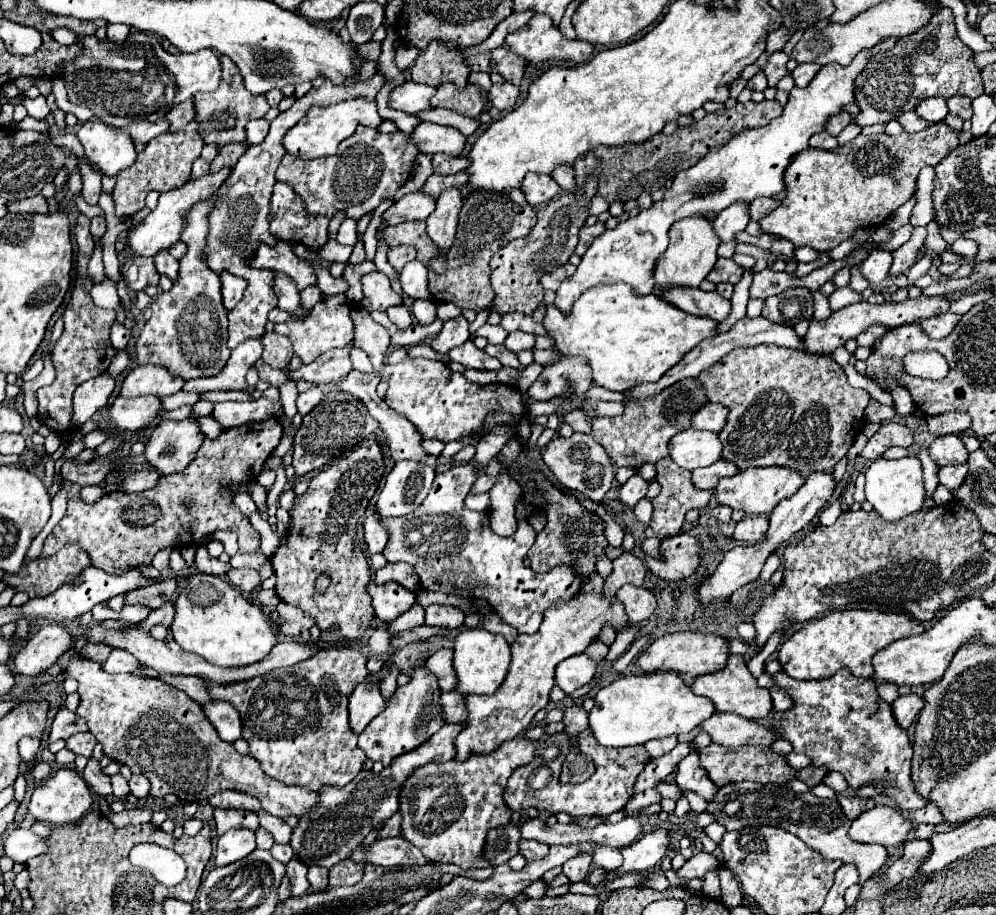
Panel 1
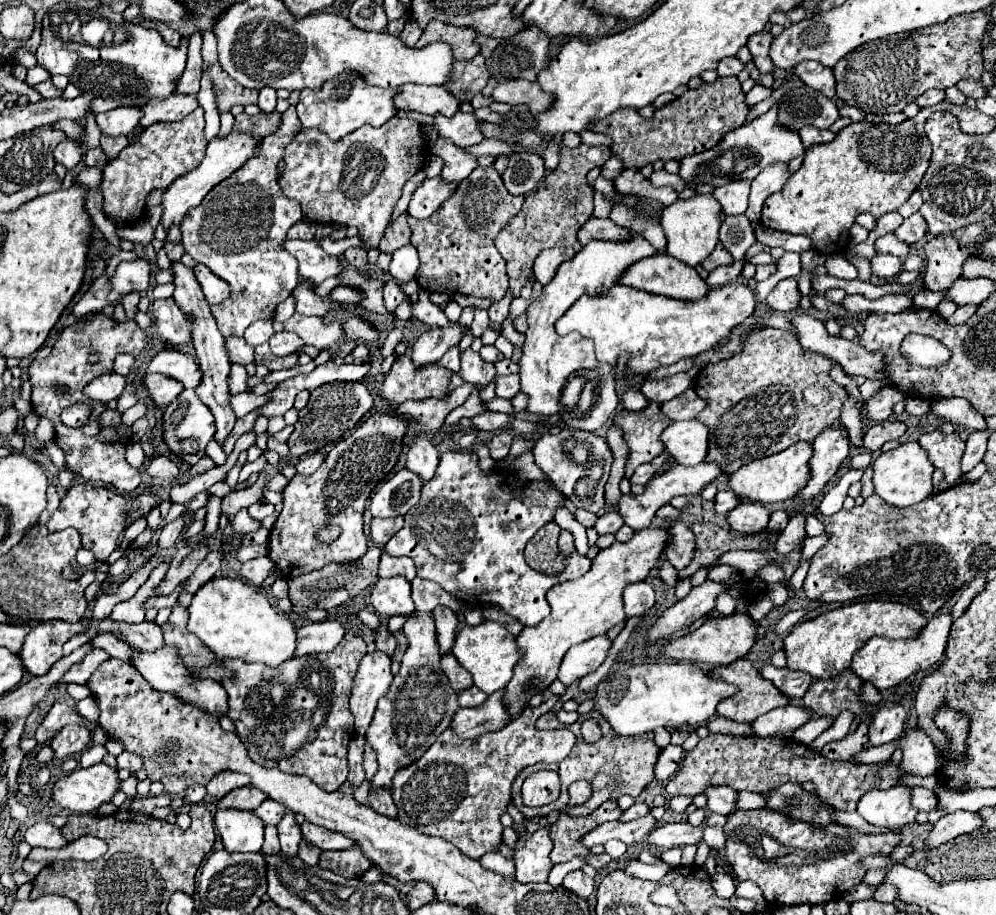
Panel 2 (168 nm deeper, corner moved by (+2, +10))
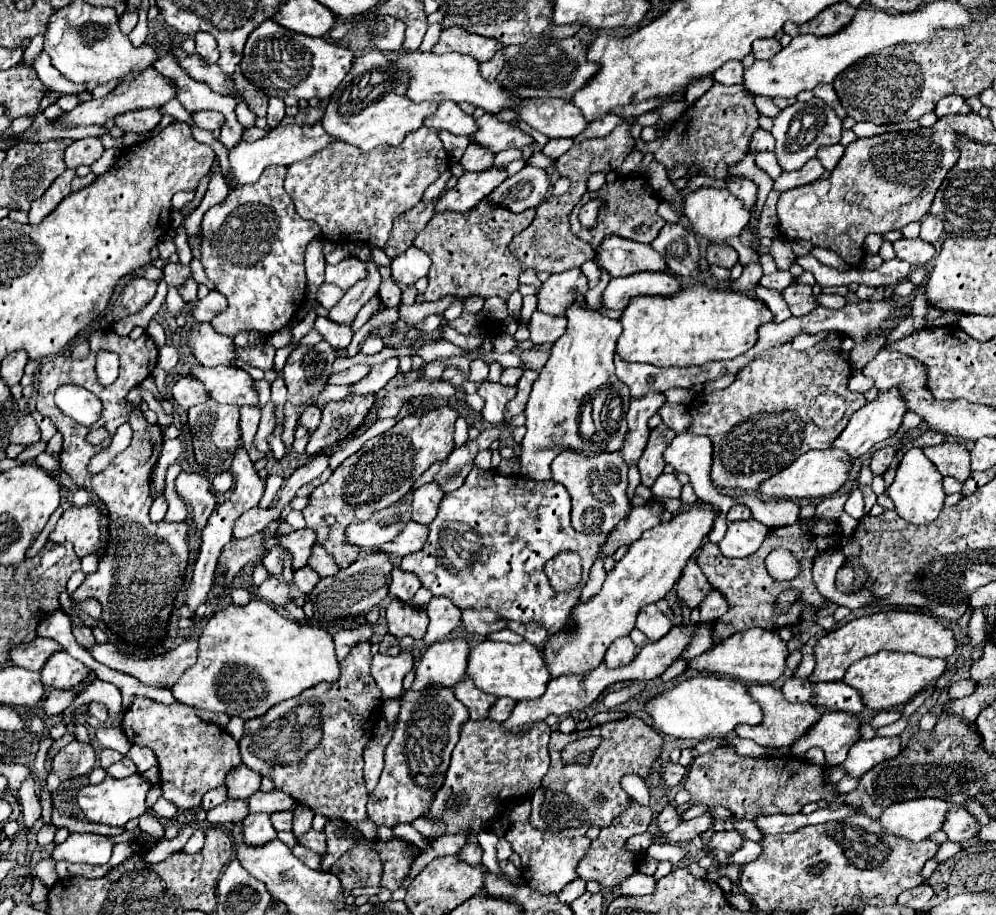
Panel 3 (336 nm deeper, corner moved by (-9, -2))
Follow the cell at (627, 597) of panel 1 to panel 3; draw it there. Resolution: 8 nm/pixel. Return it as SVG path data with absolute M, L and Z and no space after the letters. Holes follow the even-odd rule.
M650 604L650 606L644 606L638 612L636 628L642 630L648 640L656 642L656 640L660 640L662 636L668 634L668 630L672 628L672 622L656 608L656 604Z

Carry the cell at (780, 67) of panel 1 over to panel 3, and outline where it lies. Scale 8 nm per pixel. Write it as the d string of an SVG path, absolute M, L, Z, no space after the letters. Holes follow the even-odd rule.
M764 38L764 40L756 40L752 44L752 54L758 60L768 60L768 58L776 56L780 50L782 50L782 46L780 46L780 42L776 38Z

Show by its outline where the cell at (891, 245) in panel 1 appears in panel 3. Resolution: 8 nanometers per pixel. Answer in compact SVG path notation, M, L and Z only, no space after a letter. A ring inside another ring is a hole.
M776 272L776 274L768 274L768 276L762 276L762 280L760 280L760 284L762 286L766 286L766 288L774 288L774 290L778 290L778 292L782 292L788 284L792 284L792 274L790 272Z

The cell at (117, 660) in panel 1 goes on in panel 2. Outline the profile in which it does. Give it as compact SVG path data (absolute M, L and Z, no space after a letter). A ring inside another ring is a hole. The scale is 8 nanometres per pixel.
M91 650L79 664L73 664L73 668L69 668L69 672L65 672L65 676L59 680L59 684L69 684L69 682L73 682L73 684L87 684L87 680L93 674L93 670L107 658L109 658L107 652Z

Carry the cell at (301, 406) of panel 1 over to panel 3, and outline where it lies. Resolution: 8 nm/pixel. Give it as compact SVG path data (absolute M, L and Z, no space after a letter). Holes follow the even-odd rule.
M308 406L300 416L300 424L308 428L308 432L314 432L318 428L318 422L320 422L320 408L316 406Z

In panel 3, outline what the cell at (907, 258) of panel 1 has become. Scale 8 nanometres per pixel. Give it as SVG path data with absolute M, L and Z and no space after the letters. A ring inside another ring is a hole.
M930 214L924 216L920 238L922 238L924 242L928 242L928 244L936 244L936 242L940 240L940 236L942 236L942 222L940 222L938 218L930 216Z

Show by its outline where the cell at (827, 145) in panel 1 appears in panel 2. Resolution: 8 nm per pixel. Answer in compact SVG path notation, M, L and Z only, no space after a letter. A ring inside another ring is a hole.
M805 126L801 128L799 132L799 138L803 142L805 148L811 148L815 144L825 144L825 142L831 142L835 138L835 134L831 130L819 130L819 128L811 128L811 126Z

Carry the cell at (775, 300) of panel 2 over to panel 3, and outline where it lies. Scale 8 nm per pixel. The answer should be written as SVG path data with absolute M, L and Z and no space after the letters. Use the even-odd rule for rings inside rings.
M790 284L784 292L782 292L792 316L800 318L806 316L808 312L812 312L818 304L816 298L812 294L812 286L804 286L804 284Z

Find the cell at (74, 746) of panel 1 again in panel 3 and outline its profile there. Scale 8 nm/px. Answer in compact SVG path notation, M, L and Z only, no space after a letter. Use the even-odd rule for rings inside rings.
M72 740L54 757L52 772L63 782L68 778L76 778L92 772L94 762L96 762L94 746L90 742Z

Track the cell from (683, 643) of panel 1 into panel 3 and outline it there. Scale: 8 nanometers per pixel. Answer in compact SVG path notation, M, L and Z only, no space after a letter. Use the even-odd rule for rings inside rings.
M750 628L744 632L732 634L730 638L722 640L714 648L696 656L696 660L692 662L696 662L696 670L704 674L726 676L742 682L748 680L756 684L772 684L782 676L786 666L786 656L788 656L788 648L786 648L786 642L780 640L778 632L764 630L764 628Z

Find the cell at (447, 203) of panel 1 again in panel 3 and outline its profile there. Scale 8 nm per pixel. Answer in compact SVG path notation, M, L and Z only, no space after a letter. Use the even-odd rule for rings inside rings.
M470 142L460 164L462 164L464 172L482 172L494 164L494 154L488 148L482 148L482 146Z

